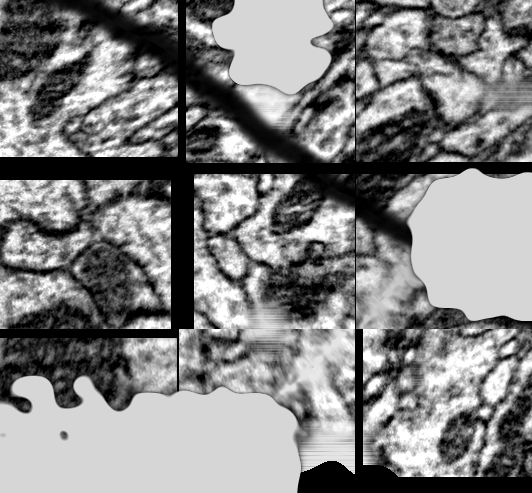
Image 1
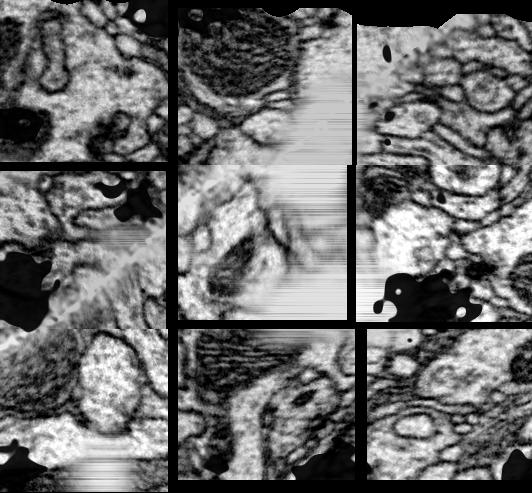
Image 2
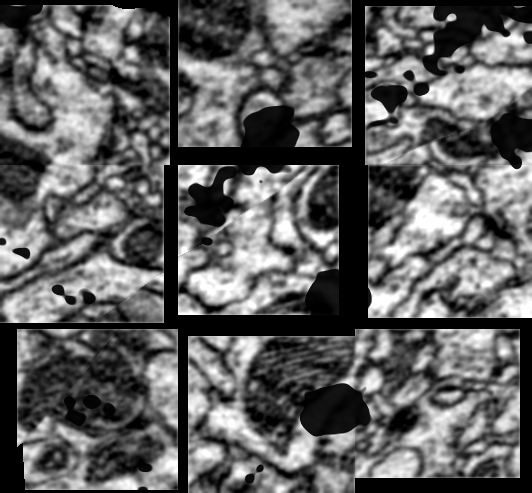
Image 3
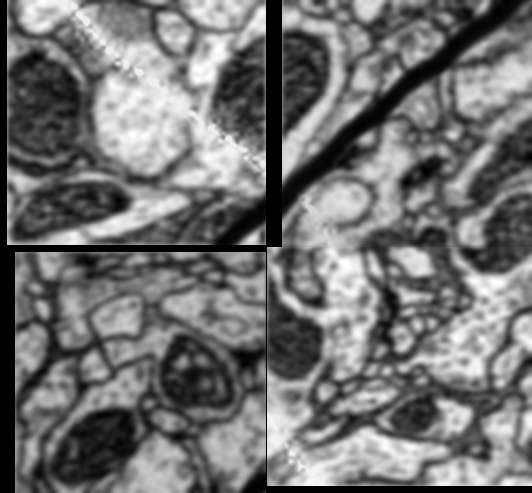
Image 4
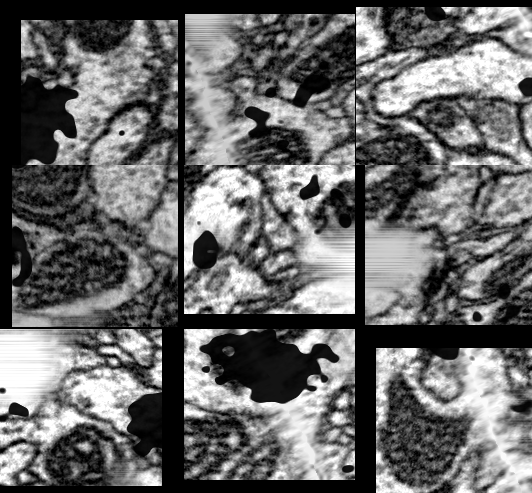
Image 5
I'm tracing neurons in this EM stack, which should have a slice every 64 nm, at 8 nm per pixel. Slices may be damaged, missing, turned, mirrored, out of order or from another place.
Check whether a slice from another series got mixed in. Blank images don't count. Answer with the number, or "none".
none

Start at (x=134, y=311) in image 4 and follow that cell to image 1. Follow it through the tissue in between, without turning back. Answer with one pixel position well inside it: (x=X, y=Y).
(x=412, y=29)

